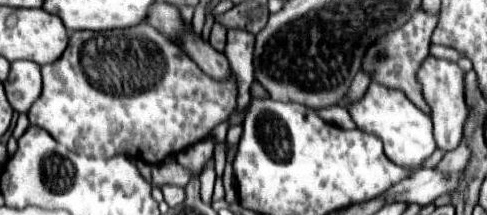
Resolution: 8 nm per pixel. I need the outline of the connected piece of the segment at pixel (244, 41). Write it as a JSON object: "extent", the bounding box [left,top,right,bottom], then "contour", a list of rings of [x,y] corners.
{"extent":[225,29,255,115],"contour":[[[229,29],[225,55],[231,63],[233,75],[237,77],[237,107],[235,115],[243,113],[251,101],[251,83],[253,83],[253,41],[255,36],[245,30]]]}

